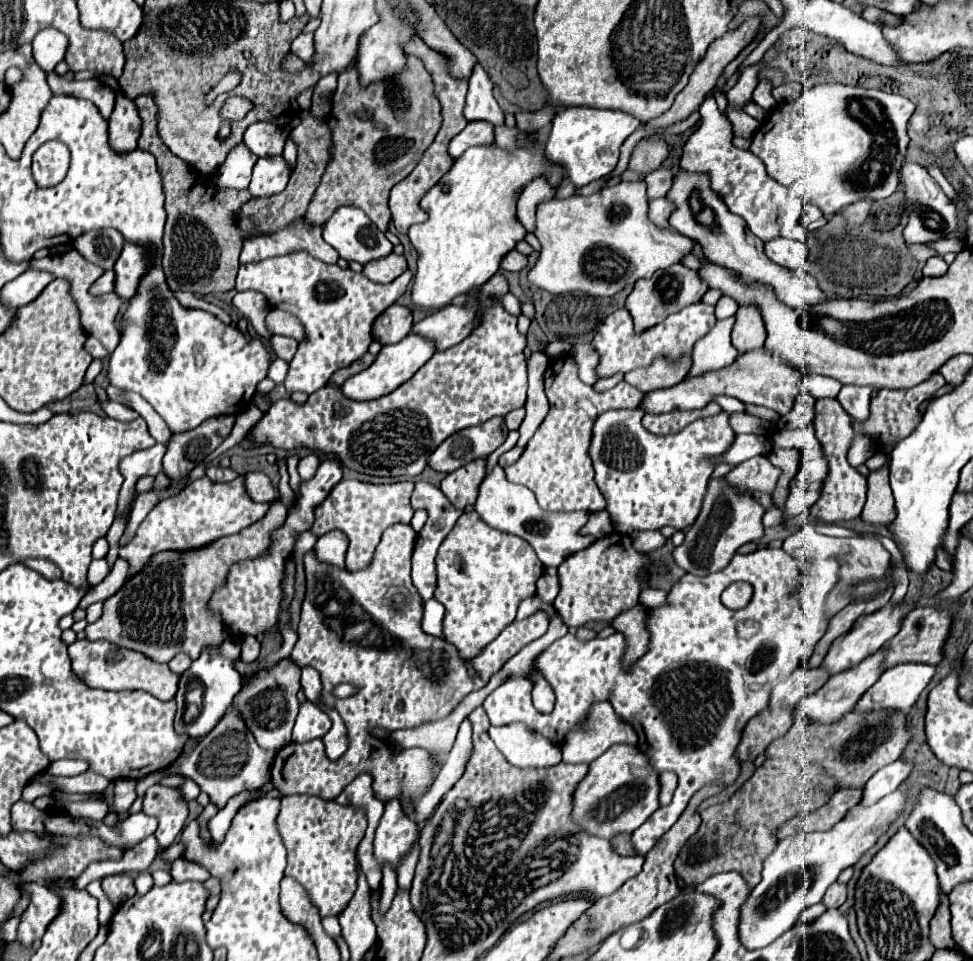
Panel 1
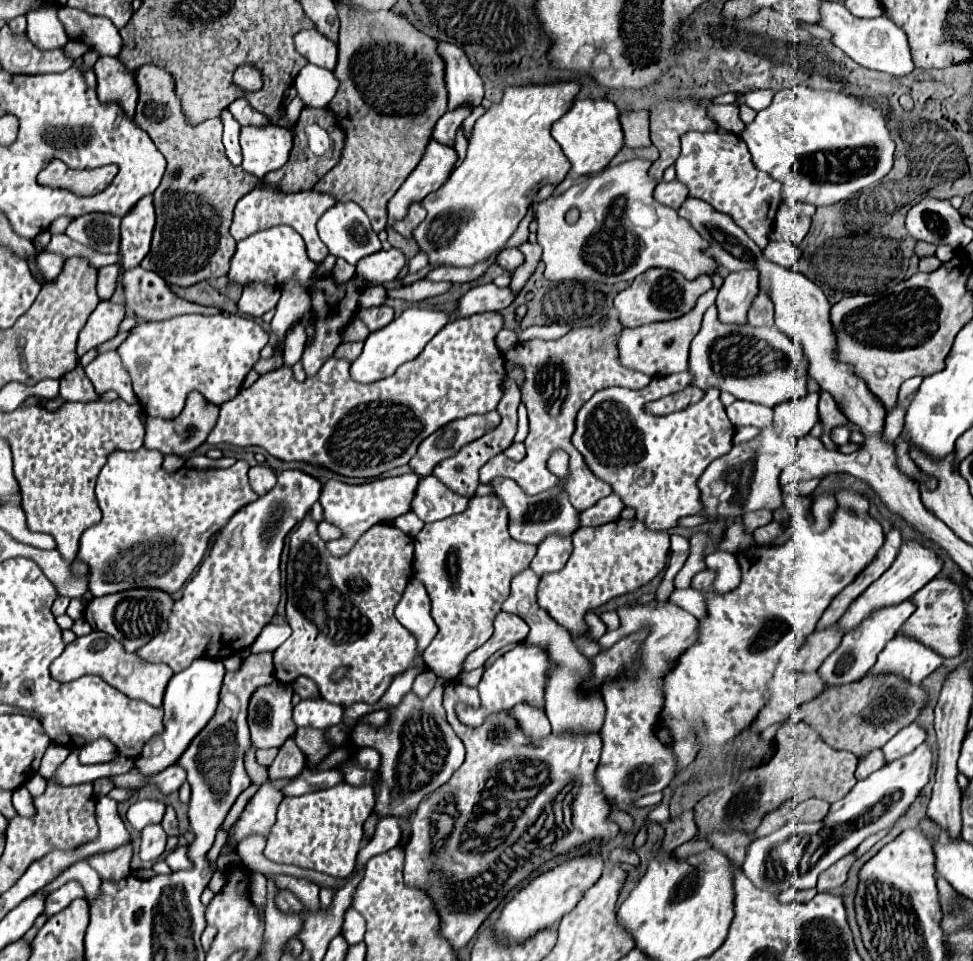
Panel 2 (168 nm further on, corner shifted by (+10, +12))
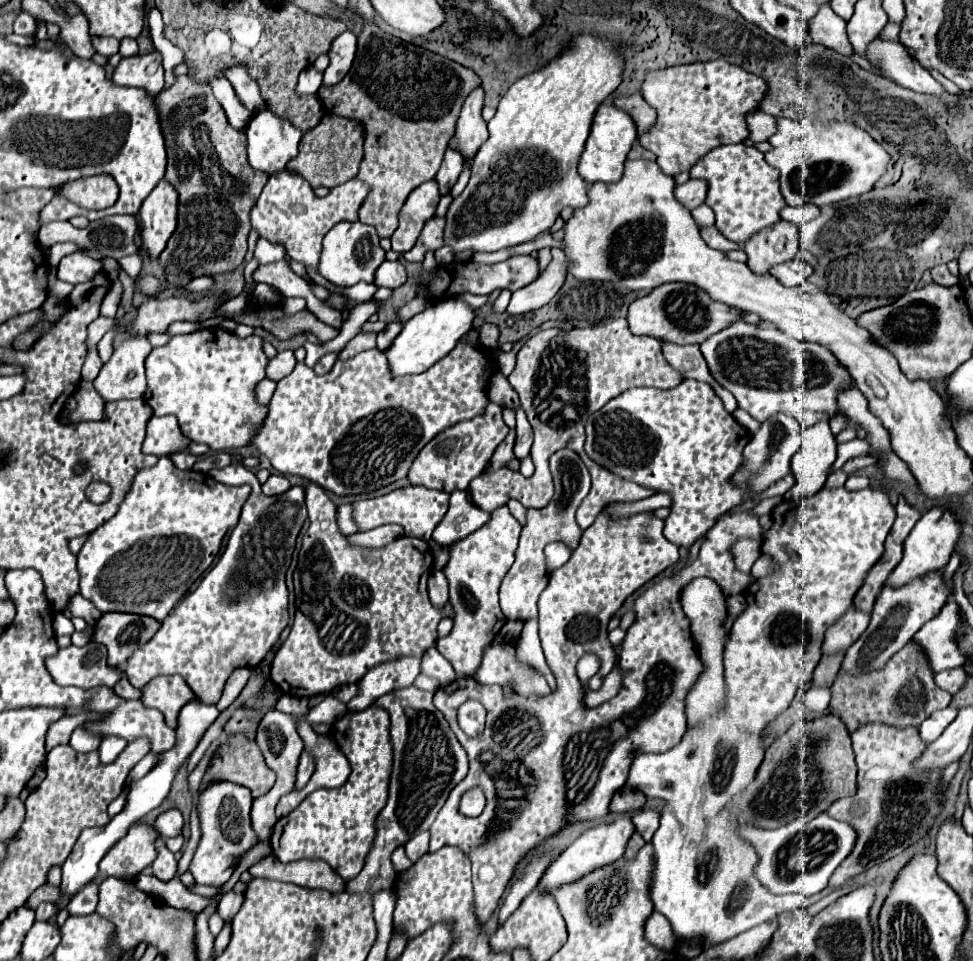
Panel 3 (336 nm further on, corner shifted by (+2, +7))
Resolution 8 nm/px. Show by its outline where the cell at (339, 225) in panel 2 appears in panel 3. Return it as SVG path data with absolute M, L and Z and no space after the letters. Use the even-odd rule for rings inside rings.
M340 222L336 224L326 236L324 236L324 246L322 246L322 256L318 262L318 274L328 280L334 286L340 288L348 288L354 286L356 282L364 280L368 284L374 282L374 272L376 268L384 262L384 250L378 244L378 234L372 226L364 226L360 222L348 224L348 222Z

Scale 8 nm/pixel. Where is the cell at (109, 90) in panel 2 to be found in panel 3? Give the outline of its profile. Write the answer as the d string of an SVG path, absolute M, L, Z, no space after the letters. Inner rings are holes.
M150 52L144 56L122 58L120 66L114 70L112 80L120 86L146 88L150 94L156 94L164 86L164 68L160 52Z

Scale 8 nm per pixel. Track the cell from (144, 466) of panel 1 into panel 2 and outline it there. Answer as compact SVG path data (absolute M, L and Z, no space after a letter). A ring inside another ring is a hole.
M144 447L138 451L112 451L98 475L96 497L102 509L102 521L84 531L78 549L78 559L84 559L90 567L88 589L94 597L126 591L128 587L160 587L176 593L204 559L210 535L222 529L236 511L258 499L246 477L250 467L246 461L236 461L228 469L198 471L182 467L166 473L162 459L162 453Z

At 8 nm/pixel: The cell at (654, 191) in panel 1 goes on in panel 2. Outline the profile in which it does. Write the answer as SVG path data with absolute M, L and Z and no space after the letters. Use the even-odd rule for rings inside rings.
M688 99L688 101L666 101L666 103L658 103L652 107L650 111L650 139L652 145L660 151L660 157L652 163L648 175L654 181L662 181L662 173L666 167L670 167L678 155L680 155L680 137L686 131L716 131L716 123L712 119L706 119L706 107L710 101L704 101L702 105L698 105L696 99Z

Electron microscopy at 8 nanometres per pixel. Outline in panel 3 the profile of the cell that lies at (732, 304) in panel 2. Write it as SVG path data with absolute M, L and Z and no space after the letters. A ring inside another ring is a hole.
M776 222L768 228L762 228L744 244L748 254L748 268L754 272L766 274L768 268L784 260L792 260L798 250L798 226L792 222Z

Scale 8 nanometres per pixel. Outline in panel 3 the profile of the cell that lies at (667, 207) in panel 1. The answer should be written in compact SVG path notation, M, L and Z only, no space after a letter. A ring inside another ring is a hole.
M694 178L676 186L676 190L674 190L680 204L684 204L688 210L694 210L696 206L704 204L706 192L708 192L708 184L704 180L694 180Z

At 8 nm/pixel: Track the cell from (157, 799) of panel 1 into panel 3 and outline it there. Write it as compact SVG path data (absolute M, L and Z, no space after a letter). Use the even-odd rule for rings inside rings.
M158 840L158 858L154 860L152 870L152 874L162 882L168 882L176 876L176 858L172 852L168 852L168 848L164 848L164 840Z

